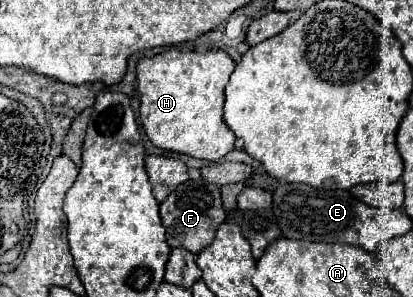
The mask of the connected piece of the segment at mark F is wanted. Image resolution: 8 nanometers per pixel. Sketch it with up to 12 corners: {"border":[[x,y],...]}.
{"border":[[190,179],[160,203],[170,247],[200,253],[226,219],[220,187]]}

